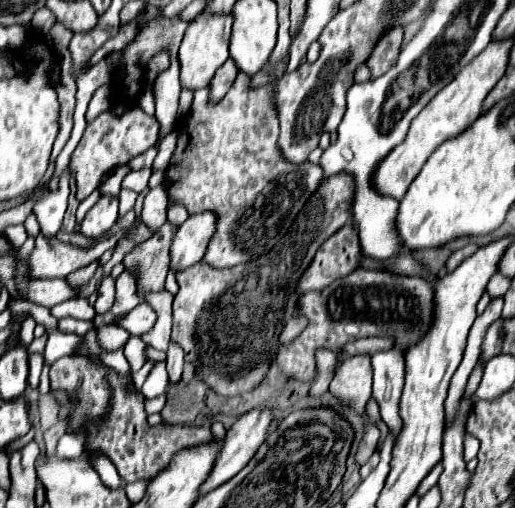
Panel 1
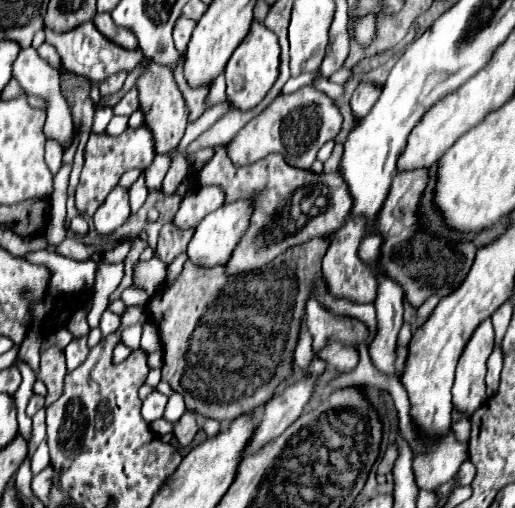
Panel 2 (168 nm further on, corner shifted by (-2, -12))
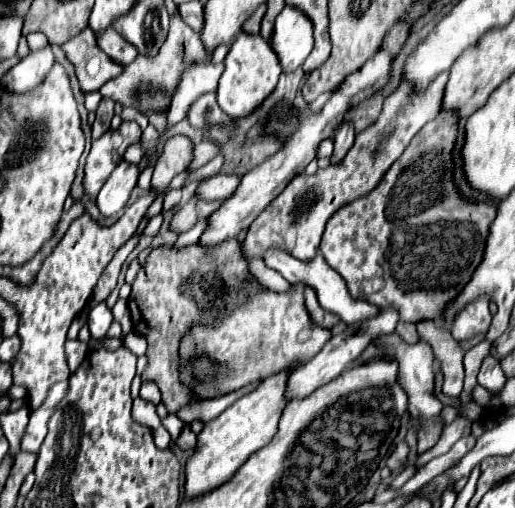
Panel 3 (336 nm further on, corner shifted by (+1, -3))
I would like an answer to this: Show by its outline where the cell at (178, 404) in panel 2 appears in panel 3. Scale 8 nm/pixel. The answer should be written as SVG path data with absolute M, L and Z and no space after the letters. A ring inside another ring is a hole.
M167 413L167 417L163 417L163 427L171 433L173 441L175 441L175 437L181 433L183 425L185 425L185 423L183 423L175 413Z

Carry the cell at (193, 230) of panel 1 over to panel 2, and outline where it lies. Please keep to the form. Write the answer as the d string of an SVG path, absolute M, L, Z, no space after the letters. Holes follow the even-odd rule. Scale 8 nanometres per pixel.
M238 200L232 204L224 204L218 210L214 210L212 214L208 214L196 226L196 234L194 234L192 242L188 244L188 258L196 266L204 266L204 268L226 264L232 256L232 250L236 248L236 244L242 240L244 232L248 230L252 208L254 208L254 200Z

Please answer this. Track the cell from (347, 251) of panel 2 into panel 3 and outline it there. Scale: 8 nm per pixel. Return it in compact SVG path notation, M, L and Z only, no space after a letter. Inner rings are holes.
M441 113L437 119L433 119L429 125L425 125L409 143L409 147L403 151L403 155L397 159L397 163L393 163L393 167L389 167L389 171L385 173L385 177L381 179L381 183L365 197L361 199L355 199L355 203L349 203L345 207L341 207L327 223L325 227L325 233L323 233L323 241L321 241L321 255L325 257L325 261L339 271L339 275L345 279L347 287L349 287L349 293L355 297L355 299L365 299L367 295L363 293L363 281L369 281L369 279L383 279L383 289L375 291L375 293L369 293L369 303L385 309L385 307L395 307L397 311L401 311L401 319L403 321L411 321L411 323L417 323L421 319L433 319L435 323L441 321L441 313L447 305L449 299L453 299L463 287L465 283L471 279L477 263L481 261L481 255L483 255L483 247L485 247L485 235L487 235L487 229L489 229L489 223L493 219L493 215L497 213L497 207L493 203L479 203L479 205L471 205L467 203L459 193L457 189L453 187L453 181L451 181L451 171L453 171L453 163L451 163L451 149L453 149L453 143L455 143L455 137L457 137L457 117L451 115L451 113Z

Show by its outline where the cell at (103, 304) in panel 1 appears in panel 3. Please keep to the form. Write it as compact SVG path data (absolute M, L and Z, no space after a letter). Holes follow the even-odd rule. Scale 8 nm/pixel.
M105 301L97 303L91 311L89 311L89 331L91 331L91 337L93 339L99 339L107 333L109 325L113 323L113 315L111 315L111 309L107 307Z

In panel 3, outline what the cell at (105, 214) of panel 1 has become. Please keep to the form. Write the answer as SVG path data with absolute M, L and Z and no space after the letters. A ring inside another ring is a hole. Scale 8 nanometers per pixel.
M127 161L117 165L117 169L113 171L113 175L107 179L107 183L101 187L97 195L97 207L101 215L105 217L117 215L127 205L129 195L137 185L137 177L139 177L137 165L129 165Z

